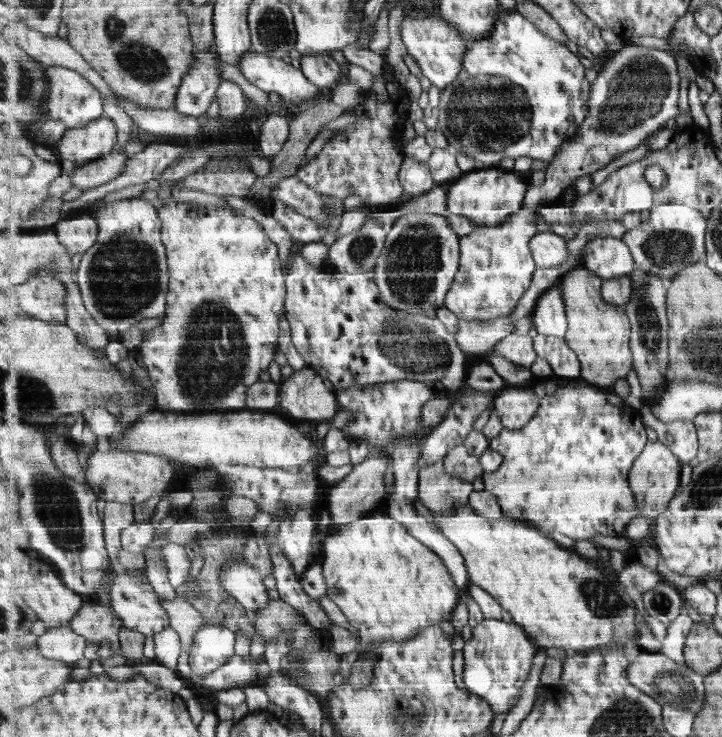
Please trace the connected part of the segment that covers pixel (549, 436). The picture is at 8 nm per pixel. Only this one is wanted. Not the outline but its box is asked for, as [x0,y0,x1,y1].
[481,385,649,541]

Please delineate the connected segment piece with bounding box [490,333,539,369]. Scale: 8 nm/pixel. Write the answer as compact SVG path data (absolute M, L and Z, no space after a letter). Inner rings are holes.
M516 333L501 340L490 352L501 355L516 365L527 369L530 369L539 357L534 348L534 338Z

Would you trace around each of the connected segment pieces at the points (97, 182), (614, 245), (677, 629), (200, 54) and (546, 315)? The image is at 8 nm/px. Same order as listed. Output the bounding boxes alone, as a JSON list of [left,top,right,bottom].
[[71,149,129,190],[582,236,635,280],[662,603,694,665],[176,48,220,118],[533,284,568,337]]

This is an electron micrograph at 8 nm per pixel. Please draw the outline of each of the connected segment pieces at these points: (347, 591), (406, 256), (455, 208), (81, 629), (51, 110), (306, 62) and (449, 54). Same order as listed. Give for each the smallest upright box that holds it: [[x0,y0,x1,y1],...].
[[319,514,462,642],[373,212,461,319],[447,151,531,227],[69,601,124,648],[45,66,105,128],[300,54,346,91],[402,8,470,91]]

